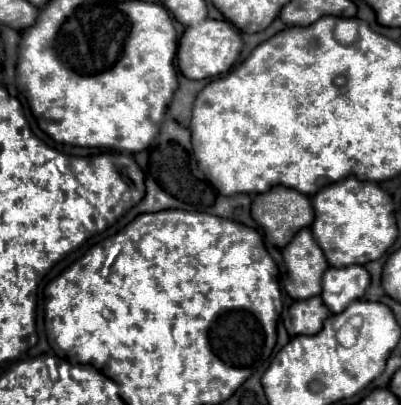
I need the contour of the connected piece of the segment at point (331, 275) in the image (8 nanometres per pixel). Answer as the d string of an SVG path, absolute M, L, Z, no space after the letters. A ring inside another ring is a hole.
M350 265L350 267L340 267L340 269L330 267L322 279L322 299L332 313L342 313L348 303L364 295L368 285L370 285L370 275L362 265Z

